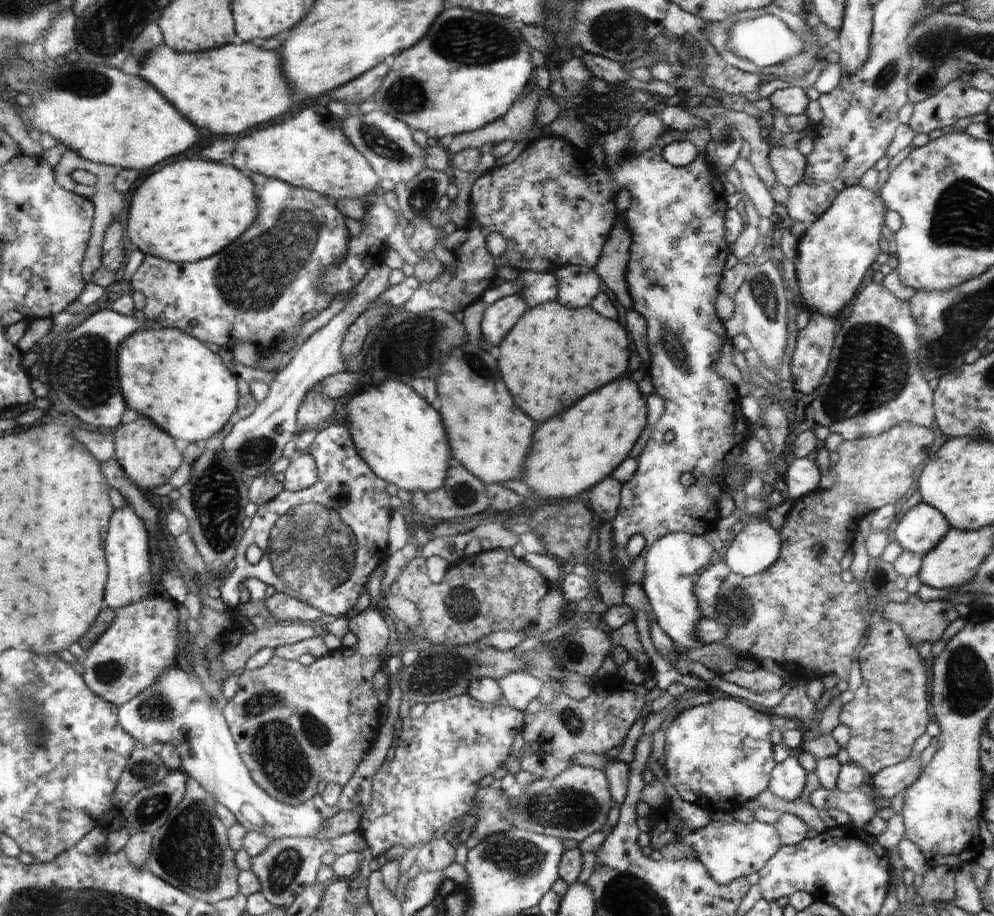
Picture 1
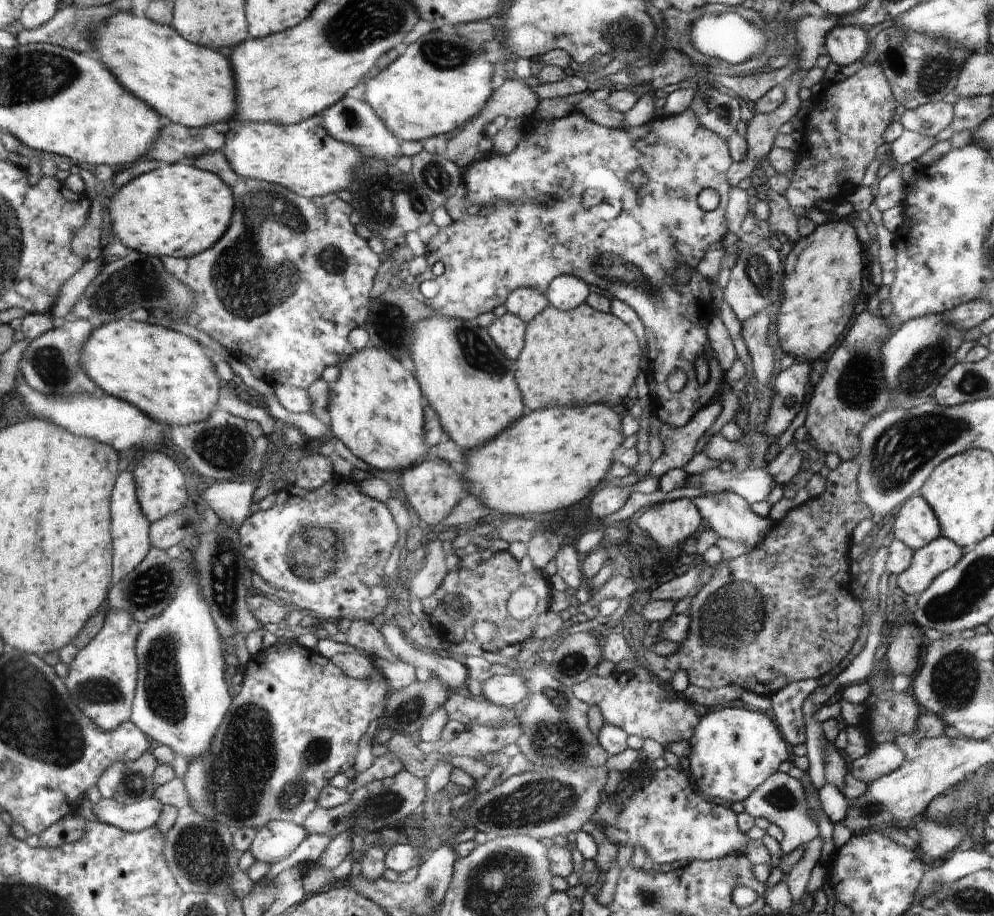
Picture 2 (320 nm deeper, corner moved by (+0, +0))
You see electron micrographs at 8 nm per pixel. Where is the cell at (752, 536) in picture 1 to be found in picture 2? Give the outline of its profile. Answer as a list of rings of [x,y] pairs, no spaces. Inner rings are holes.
[[[734,492],[715,493],[714,497],[700,496],[692,499],[692,502],[702,514],[708,528],[714,530],[719,538],[732,540],[732,542],[742,542],[754,547],[764,540],[774,526],[774,522],[769,517],[756,516],[748,502]]]

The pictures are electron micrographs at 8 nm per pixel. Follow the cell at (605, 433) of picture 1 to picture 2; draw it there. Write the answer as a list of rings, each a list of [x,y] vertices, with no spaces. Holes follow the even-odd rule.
[[[554,406],[526,414],[522,422],[516,422],[510,430],[498,436],[498,442],[472,450],[466,458],[466,478],[470,482],[469,494],[474,494],[488,508],[496,510],[501,517],[524,517],[526,514],[544,514],[567,508],[588,496],[610,470],[616,448],[622,444],[620,416],[608,406],[580,406],[566,408]]]

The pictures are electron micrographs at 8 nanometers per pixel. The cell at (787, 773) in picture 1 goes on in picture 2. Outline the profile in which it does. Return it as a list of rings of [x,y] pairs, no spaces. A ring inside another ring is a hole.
[[[774,772],[742,802],[742,805],[743,810],[752,818],[765,818],[770,825],[774,824],[782,830],[784,837],[780,842],[780,847],[782,846],[784,855],[792,853],[798,846],[805,846],[810,840],[820,835],[819,826],[812,816],[811,804],[803,784],[789,774]]]

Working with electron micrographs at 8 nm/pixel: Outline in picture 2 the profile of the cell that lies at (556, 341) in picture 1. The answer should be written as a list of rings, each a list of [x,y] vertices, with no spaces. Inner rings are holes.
[[[588,304],[577,306],[577,308],[578,310],[574,309],[570,312],[560,312],[556,307],[548,305],[528,323],[530,330],[526,330],[526,348],[524,348],[524,352],[522,352],[520,357],[516,360],[516,372],[518,372],[518,386],[522,386],[522,394],[526,394],[526,408],[530,408],[530,410],[550,408],[550,406],[578,406],[578,398],[580,398],[582,404],[602,402],[602,404],[606,404],[606,406],[614,406],[620,398],[624,398],[624,396],[628,394],[630,386],[634,384],[634,380],[636,380],[636,376],[638,376],[638,368],[640,368],[641,365],[638,364],[638,362],[640,362],[640,346],[638,346],[639,340],[636,340],[632,328],[626,326],[626,324],[624,324],[622,320],[618,320],[616,316],[612,316],[611,312],[608,314],[602,314],[602,311],[596,312],[596,310],[592,310]],[[578,374],[584,378],[580,392],[578,392]]]

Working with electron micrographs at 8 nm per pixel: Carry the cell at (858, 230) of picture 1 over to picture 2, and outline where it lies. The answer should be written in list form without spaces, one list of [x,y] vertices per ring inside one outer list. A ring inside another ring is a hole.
[[[850,216],[848,218],[837,218],[830,217],[829,220],[823,225],[818,225],[817,229],[810,234],[810,236],[800,238],[793,243],[793,247],[787,259],[785,261],[785,267],[782,270],[783,273],[783,295],[784,299],[782,300],[780,307],[778,308],[779,313],[777,316],[777,337],[780,348],[785,352],[786,355],[793,356],[796,362],[807,361],[808,363],[812,363],[816,360],[816,358],[820,358],[824,352],[828,352],[836,342],[838,342],[838,338],[840,338],[840,334],[846,330],[846,326],[848,326],[848,322],[850,322],[850,318],[854,316],[854,308],[856,308],[856,304],[858,304],[858,298],[860,298],[860,292],[862,292],[862,282],[865,276],[863,276],[865,265],[862,261],[864,248],[861,245],[861,242],[858,239],[856,234],[856,229],[851,225],[852,221]]]

